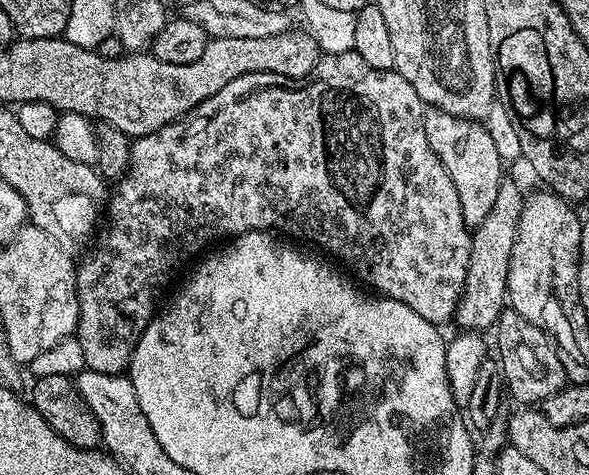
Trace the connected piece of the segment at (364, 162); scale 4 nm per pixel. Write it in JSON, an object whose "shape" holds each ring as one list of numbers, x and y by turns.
{"shape":[[352,50,338,55,322,54,321,60,306,79,288,79,275,73,245,73,243,77,235,77,235,81,227,81,227,85,223,85,219,93,207,97,207,101,200,103,184,119,169,123,155,133,136,136,132,140,129,167,124,175,116,180,114,187,117,188,114,191,112,188,108,196,107,218,100,232,101,240,99,235,96,242,88,248,89,255,83,256,76,264,79,321,75,337,79,345,83,345,83,361,86,368,95,373,122,374,135,353,139,337,157,314,159,310,157,298,164,293,165,286,173,279,173,274,196,251,204,252,206,250,204,247,212,239,221,239,224,235,229,235,228,237,246,235,248,231,267,231,280,233,282,236,294,235,297,239,310,239,315,246,326,247,335,258,342,259,362,279,360,280,362,284,370,283,374,287,370,288,378,296,399,301,407,305,407,309,415,309,415,313,419,313,419,317,423,317,423,321,428,323,442,325,441,323,447,322,448,319,450,322,456,316,467,277,467,261,471,257,471,229,465,224,463,209,459,205,459,195,455,193,455,185,445,166,431,149,431,141,427,141,426,110,426,104,421,102,419,93,411,89,411,81,404,79,395,69,392,71,371,69,371,65,367,65,367,61,363,61,363,57,359,57,359,53]]}

